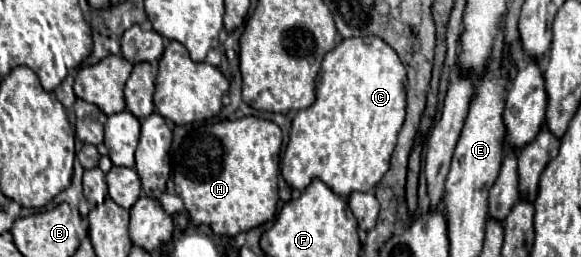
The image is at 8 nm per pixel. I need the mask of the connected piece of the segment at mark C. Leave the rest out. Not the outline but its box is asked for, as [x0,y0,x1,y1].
[281,37,405,199]

